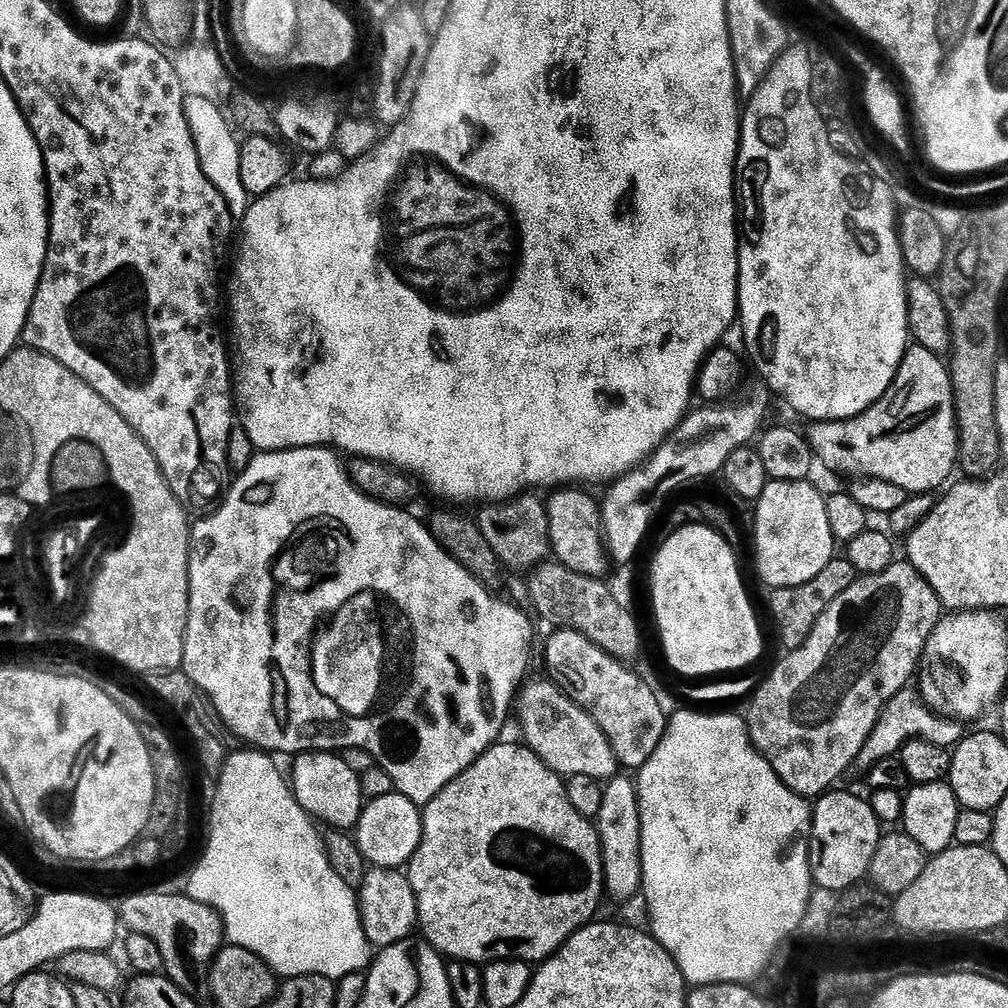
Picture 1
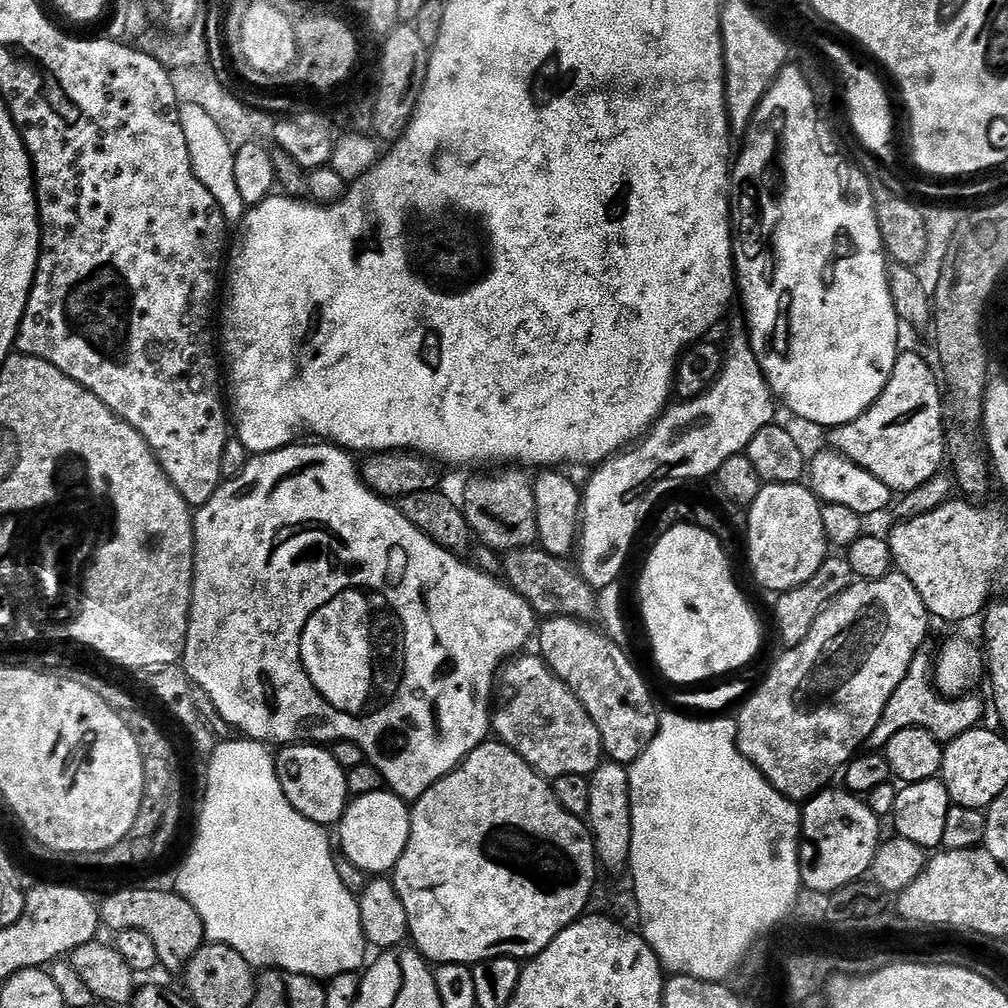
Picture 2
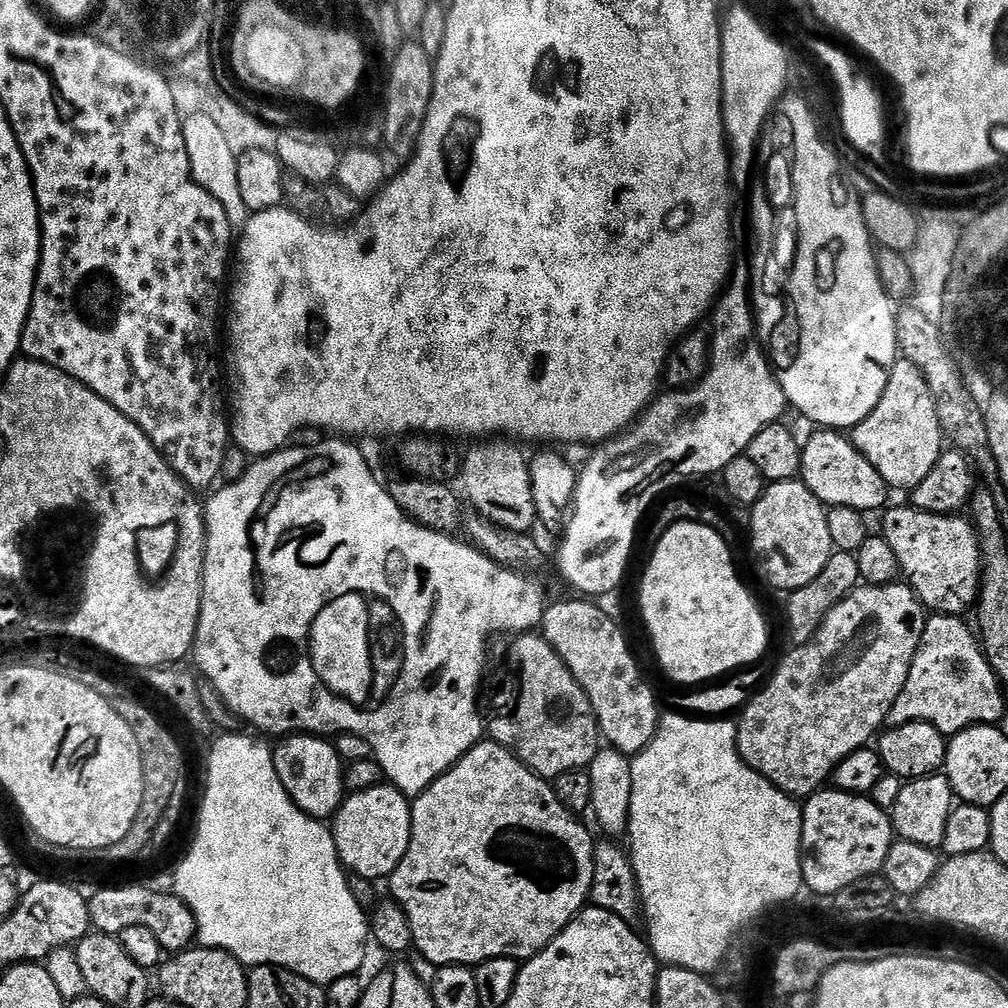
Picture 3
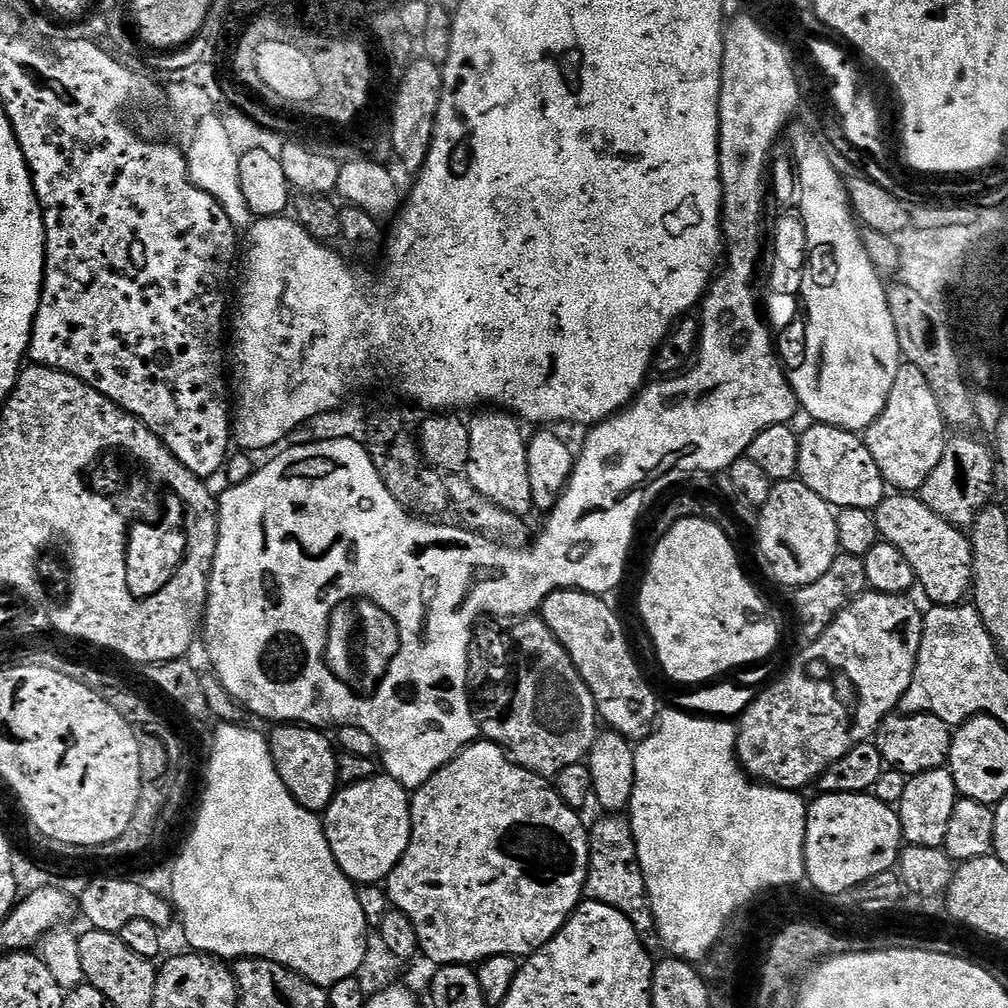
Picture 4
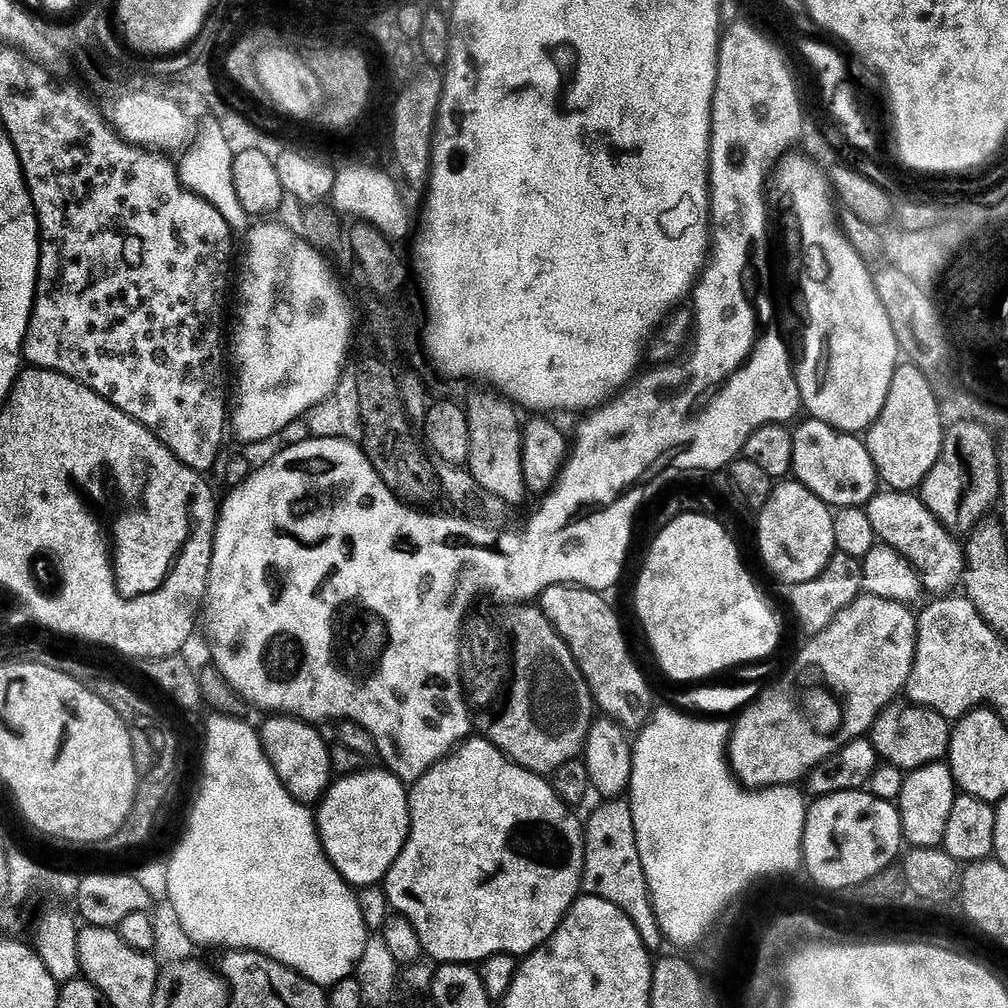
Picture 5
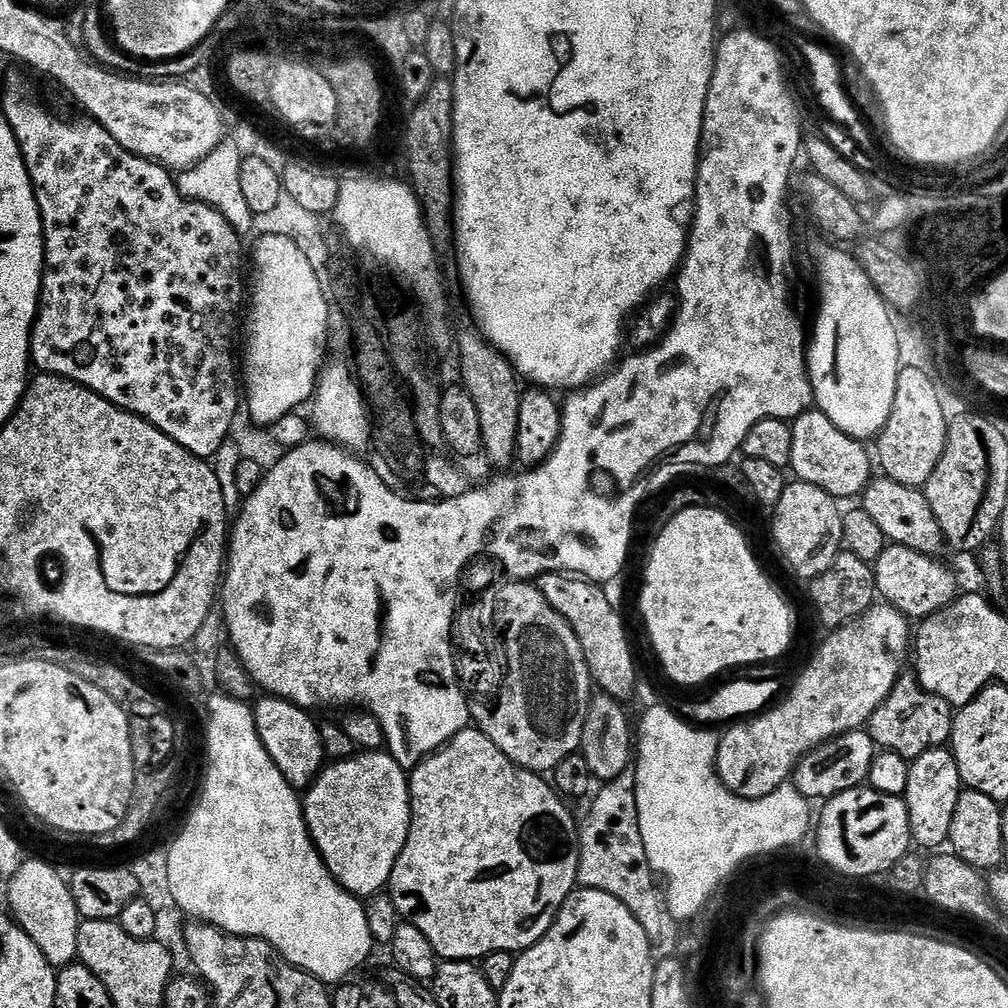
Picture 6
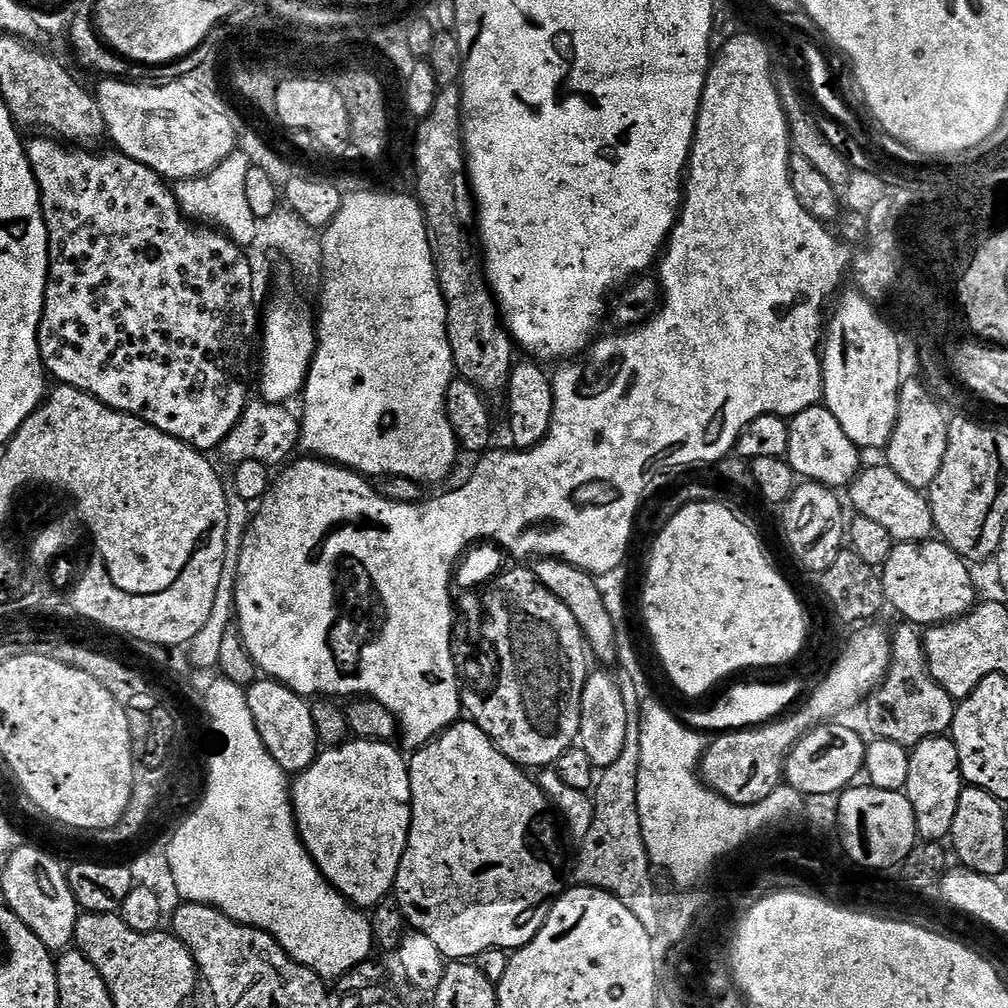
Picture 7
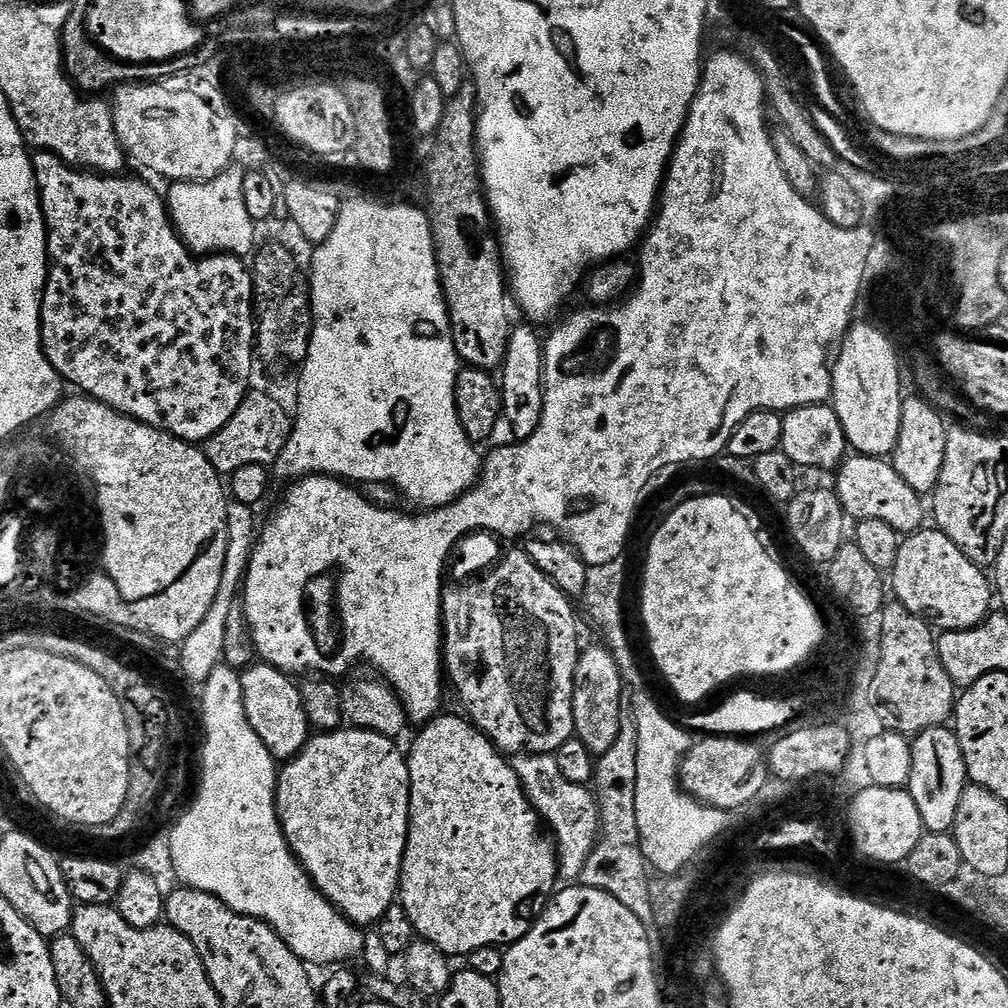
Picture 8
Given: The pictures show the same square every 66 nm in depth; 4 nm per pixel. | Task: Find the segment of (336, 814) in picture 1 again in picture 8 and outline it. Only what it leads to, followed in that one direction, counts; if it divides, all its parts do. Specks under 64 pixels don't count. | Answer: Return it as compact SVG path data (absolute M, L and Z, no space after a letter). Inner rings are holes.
M256 662L240 672L240 681L244 691L244 713L258 738L270 750L277 761L287 762L308 745L310 725L306 710L302 706L297 681L289 673L280 672L274 666Z

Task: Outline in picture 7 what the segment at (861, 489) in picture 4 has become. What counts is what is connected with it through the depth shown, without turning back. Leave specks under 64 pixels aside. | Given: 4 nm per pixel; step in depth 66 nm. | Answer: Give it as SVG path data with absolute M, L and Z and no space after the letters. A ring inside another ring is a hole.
M822 404L808 407L789 419L790 432L786 461L795 475L808 482L820 483L833 490L849 487L859 475L861 451L847 438L838 420Z

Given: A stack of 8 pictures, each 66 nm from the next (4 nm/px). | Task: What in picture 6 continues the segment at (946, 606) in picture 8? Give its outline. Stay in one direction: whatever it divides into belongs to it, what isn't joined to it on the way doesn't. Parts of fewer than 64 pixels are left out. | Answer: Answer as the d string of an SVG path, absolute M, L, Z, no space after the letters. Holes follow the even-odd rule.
M889 543L874 563L877 593L903 616L919 622L942 610L958 595L955 574L940 562L937 557L910 550L901 544Z

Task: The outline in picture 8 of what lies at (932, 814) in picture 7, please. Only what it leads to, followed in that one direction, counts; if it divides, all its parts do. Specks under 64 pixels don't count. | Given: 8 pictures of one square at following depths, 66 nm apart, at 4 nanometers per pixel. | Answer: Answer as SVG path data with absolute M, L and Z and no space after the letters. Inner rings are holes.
M948 726L931 728L915 737L911 741L911 748L912 761L906 791L914 798L914 804L918 806L918 812L922 814L922 822L928 832L951 833L962 790L970 783L962 746L955 731Z

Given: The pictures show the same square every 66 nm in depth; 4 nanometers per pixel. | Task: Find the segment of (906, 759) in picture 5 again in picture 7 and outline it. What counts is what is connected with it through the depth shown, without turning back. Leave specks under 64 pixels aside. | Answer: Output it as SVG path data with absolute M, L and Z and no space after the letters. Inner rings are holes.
M900 622L895 629L891 629L892 637L892 665L884 675L884 680L874 689L866 701L870 714L871 735L877 740L897 743L907 750L917 748L922 742L926 742L935 736L945 735L951 729L956 713L957 701L953 700L938 682L928 672L928 659L924 653L924 642L921 633L913 625L907 622Z

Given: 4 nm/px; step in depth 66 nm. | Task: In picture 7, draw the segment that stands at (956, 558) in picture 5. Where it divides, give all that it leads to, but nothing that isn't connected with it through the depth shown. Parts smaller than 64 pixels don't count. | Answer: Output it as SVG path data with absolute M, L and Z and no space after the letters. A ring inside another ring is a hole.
M887 466L881 468L865 467L850 485L852 504L859 515L878 522L892 536L893 541L901 544L914 544L927 540L933 535L932 511L927 495L914 486L906 486L898 474Z

